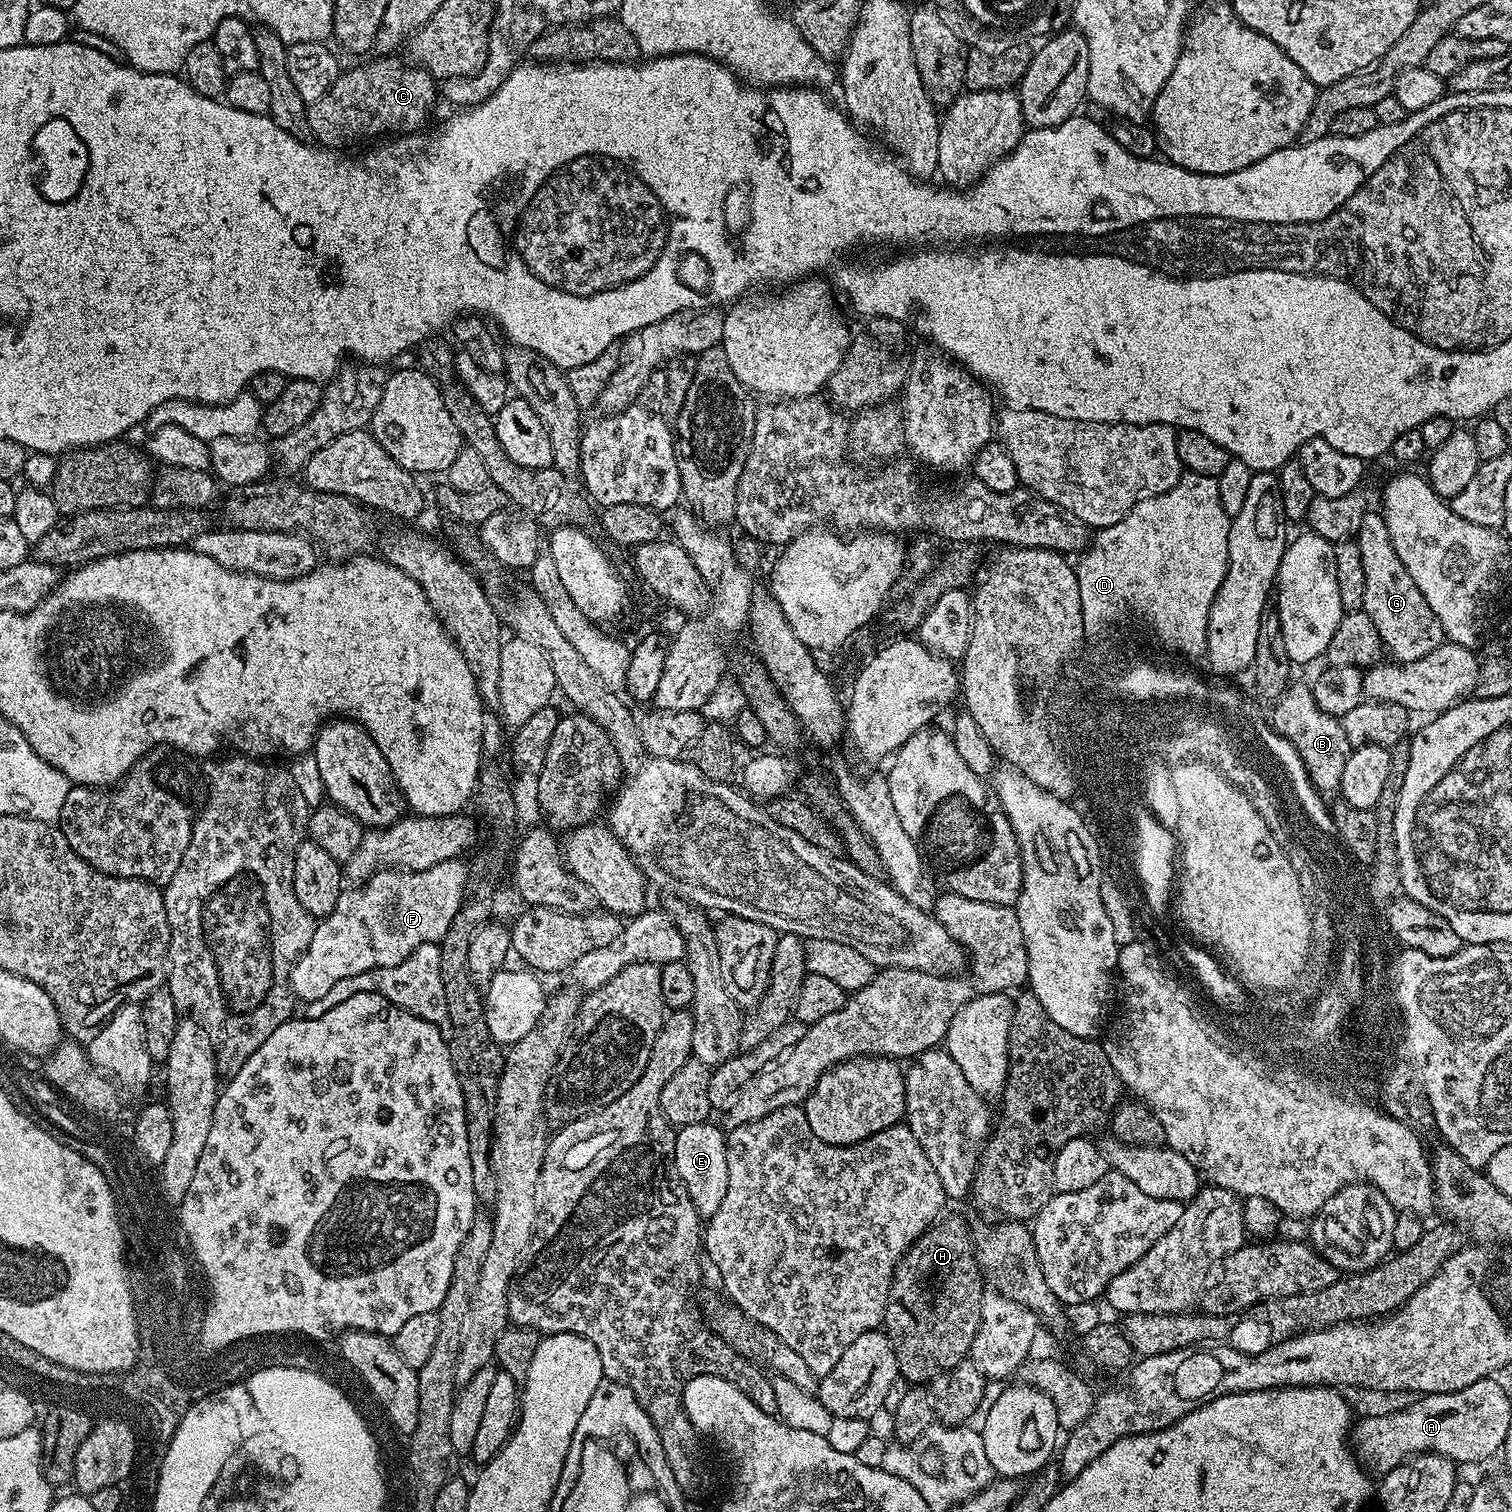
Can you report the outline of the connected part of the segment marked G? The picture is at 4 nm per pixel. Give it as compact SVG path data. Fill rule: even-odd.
M1369 510L1362 518L1362 526L1358 526L1354 539L1362 554L1362 570L1366 573L1366 594L1362 610L1374 622L1387 655L1389 652L1393 661L1402 664L1426 658L1426 654L1445 643L1444 631L1438 618L1434 618L1434 610L1430 610L1426 598L1422 598L1422 590L1418 590L1406 566L1402 566L1402 558L1394 554L1390 530L1386 530L1383 515L1379 511Z

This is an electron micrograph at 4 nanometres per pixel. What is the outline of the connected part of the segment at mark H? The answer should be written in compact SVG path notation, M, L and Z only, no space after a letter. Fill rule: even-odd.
M947 1216L937 1219L909 1246L894 1270L888 1291L882 1328L894 1346L897 1373L912 1386L927 1385L935 1376L969 1359L980 1325L986 1281L976 1261L976 1249L972 1247L970 1224L960 1216Z

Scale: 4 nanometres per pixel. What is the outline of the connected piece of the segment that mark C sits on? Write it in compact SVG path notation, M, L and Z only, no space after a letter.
M380 58L377 64L372 64L369 68L345 67L334 82L334 86L330 86L330 90L326 90L326 94L322 94L318 102L307 105L308 132L316 135L315 139L321 145L332 150L340 150L345 147L344 140L368 140L371 136L388 138L393 134L418 132L425 127L424 123L432 112L432 103L438 100L437 81L419 66L413 66L411 63L399 64L392 59L396 58Z

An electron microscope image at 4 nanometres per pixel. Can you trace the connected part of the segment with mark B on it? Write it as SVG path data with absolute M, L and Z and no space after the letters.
M1289 683L1271 708L1270 728L1294 746L1316 791L1321 794L1335 793L1340 786L1342 769L1346 767L1346 758L1353 750L1352 743L1346 738L1343 723L1337 717L1320 711L1318 702L1314 702L1312 689L1307 683Z

